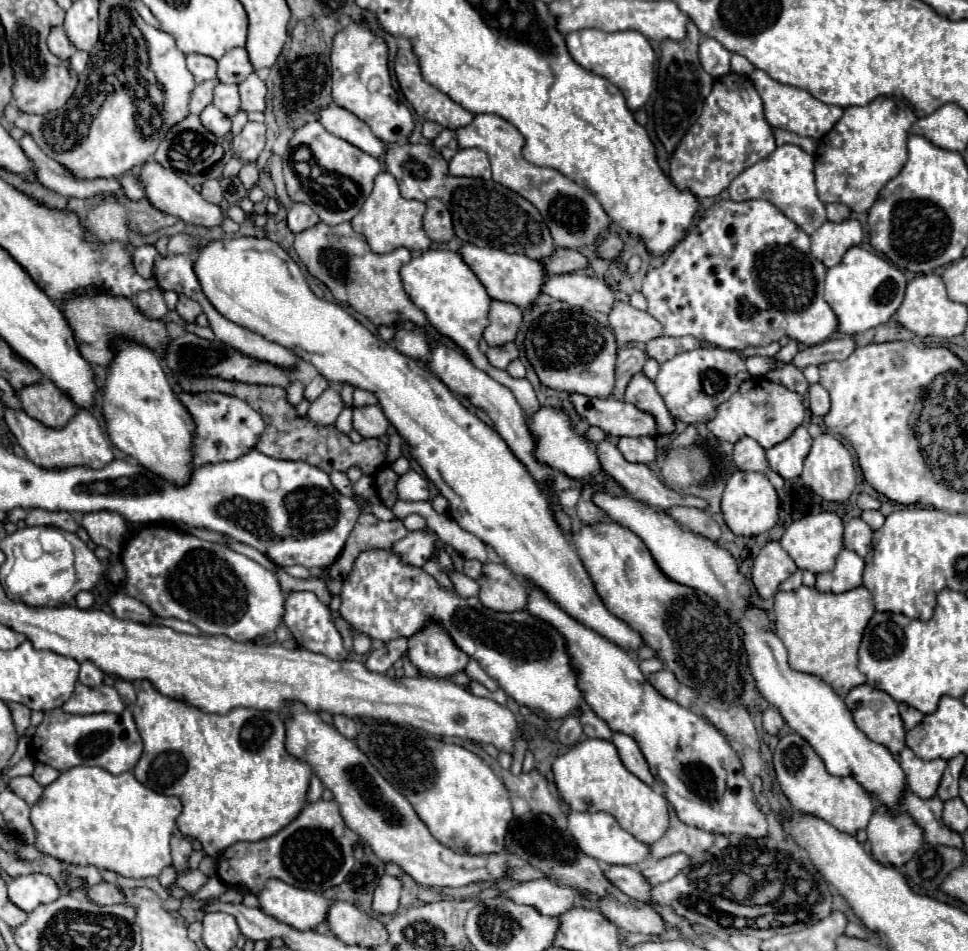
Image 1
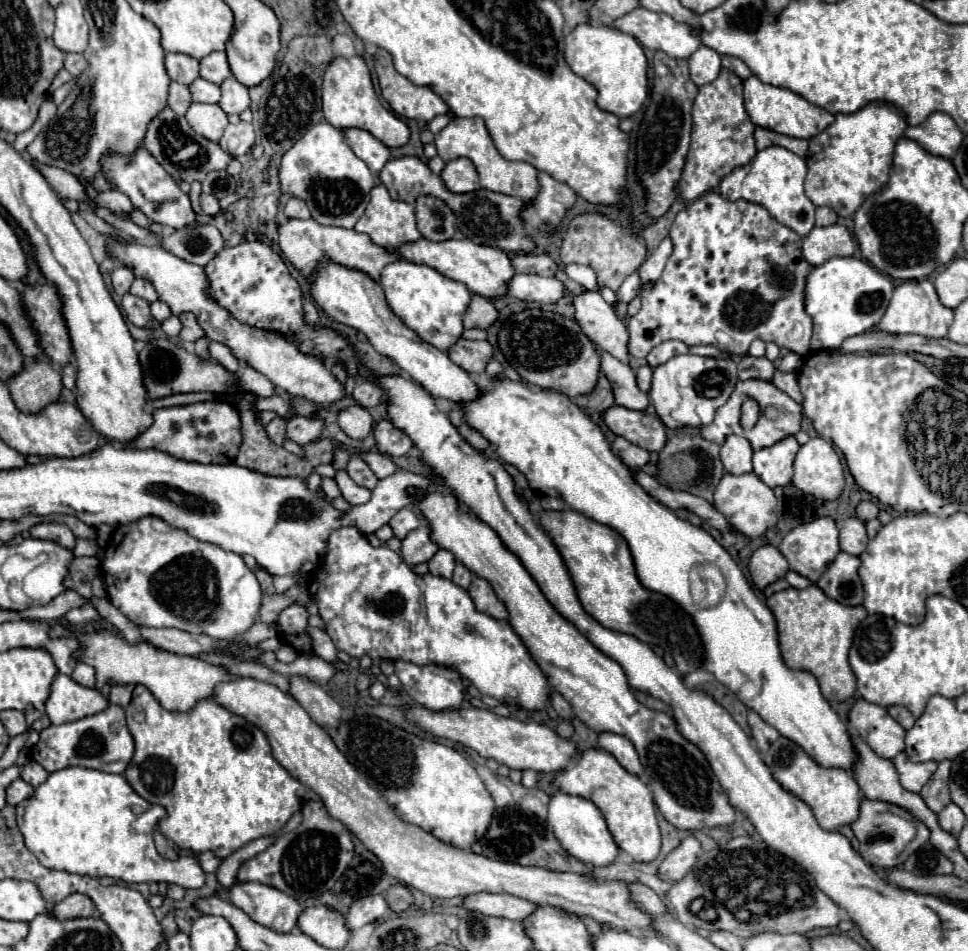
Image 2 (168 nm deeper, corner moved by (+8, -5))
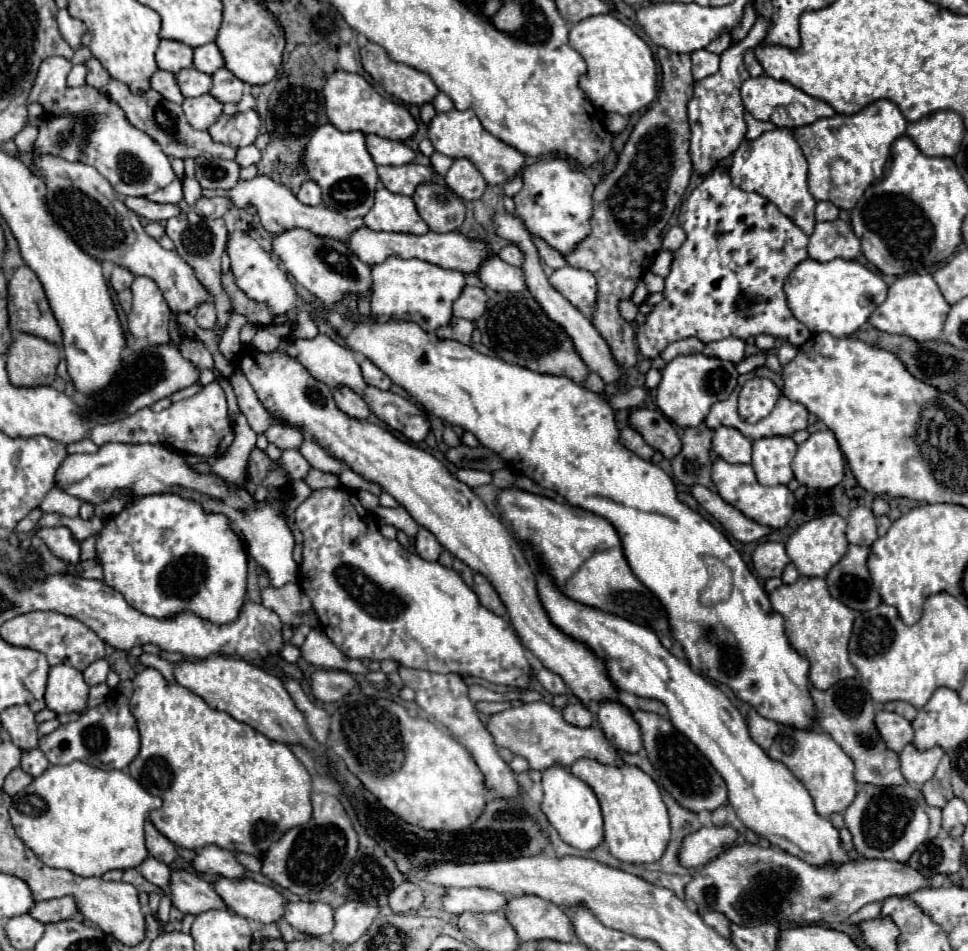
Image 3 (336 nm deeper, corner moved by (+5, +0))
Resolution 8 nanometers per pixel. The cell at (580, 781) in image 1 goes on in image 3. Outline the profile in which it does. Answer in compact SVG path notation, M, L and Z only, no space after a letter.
M581 758L571 766L571 772L589 784L601 804L603 812L603 838L609 852L621 862L649 864L657 862L671 838L667 808L661 800L659 786L637 766L605 766L589 758Z

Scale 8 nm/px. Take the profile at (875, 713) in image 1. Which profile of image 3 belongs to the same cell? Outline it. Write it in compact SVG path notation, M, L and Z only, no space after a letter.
M879 710L875 716L875 724L879 728L879 734L887 742L887 746L891 750L895 750L897 754L913 740L911 722L907 722L903 716L899 716L895 712Z

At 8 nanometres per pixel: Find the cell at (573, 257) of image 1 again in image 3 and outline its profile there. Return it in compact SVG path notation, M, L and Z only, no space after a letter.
M513 244L503 246L499 250L499 258L505 260L507 264L511 264L511 266L521 266L523 264L523 252L517 246L513 246Z

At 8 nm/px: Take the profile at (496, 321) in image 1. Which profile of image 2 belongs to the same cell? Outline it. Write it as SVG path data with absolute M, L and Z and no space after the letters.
M472 295L472 303L464 315L464 327L466 329L488 329L498 319L498 311L492 305L490 299L484 299L480 295Z

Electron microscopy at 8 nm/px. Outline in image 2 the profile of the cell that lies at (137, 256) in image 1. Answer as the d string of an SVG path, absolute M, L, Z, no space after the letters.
M118 263L116 269L114 269L114 273L112 273L112 285L114 285L114 291L116 291L118 295L128 293L130 285L134 283L134 279L136 279L136 277L134 277L134 271L132 271L128 265Z

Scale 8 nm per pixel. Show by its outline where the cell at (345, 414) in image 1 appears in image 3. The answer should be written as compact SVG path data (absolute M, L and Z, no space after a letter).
M391 256L381 264L371 266L371 312L381 322L389 318L401 318L419 324L425 332L433 334L439 326L449 324L451 306L459 298L465 286L463 272L447 270L417 258L403 260L399 256Z

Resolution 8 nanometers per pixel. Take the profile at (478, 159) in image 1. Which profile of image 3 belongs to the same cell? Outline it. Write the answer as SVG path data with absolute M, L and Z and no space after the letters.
M465 158L453 160L453 166L445 174L445 182L463 200L477 200L487 188L479 170Z

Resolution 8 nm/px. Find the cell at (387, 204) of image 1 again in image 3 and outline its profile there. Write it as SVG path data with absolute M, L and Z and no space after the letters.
M385 188L375 192L375 204L365 216L365 226L383 232L409 232L409 234L429 232L429 226L419 218L411 196L393 194Z

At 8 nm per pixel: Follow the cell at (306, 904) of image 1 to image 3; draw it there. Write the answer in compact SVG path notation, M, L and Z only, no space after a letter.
M219 878L213 882L213 890L231 912L247 920L271 924L285 912L285 898L271 886L259 884L253 878Z

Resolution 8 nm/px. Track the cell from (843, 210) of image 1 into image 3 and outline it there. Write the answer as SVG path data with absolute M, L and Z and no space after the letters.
M817 202L817 210L815 210L815 218L817 218L817 222L835 220L837 214L839 214L839 208L833 206L831 202Z

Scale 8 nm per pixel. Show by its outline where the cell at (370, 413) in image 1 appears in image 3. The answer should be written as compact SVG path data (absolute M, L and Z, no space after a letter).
M337 386L333 390L333 398L335 398L335 404L345 412L349 414L351 418L359 418L359 420L367 420L367 416L371 414L367 402L355 394L353 390L349 390L347 386Z

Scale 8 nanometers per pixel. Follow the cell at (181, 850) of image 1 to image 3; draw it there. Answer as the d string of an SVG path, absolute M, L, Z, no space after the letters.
M149 820L145 822L145 842L147 842L147 850L153 858L165 862L165 864L173 864L177 858L177 850L173 846L171 840L167 840Z

